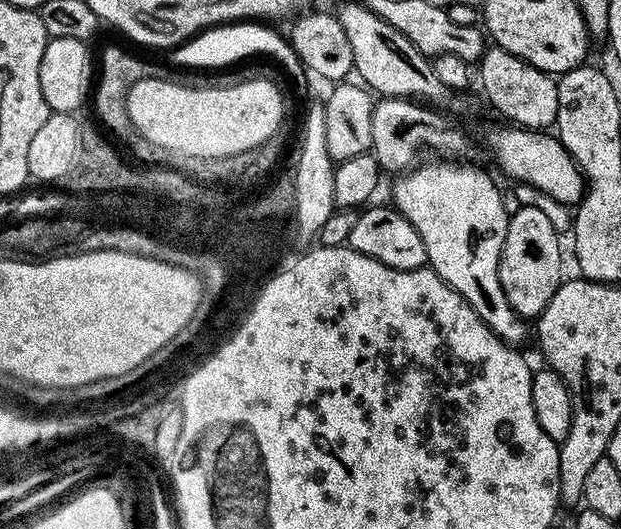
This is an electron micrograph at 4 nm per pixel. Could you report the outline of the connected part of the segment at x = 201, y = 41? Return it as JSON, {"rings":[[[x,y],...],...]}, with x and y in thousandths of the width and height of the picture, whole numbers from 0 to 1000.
{"rings":[[[395,40],[366,43],[325,57],[320,64],[314,64],[312,70],[306,72],[304,78],[285,87],[275,98],[275,104],[279,102],[277,112],[283,119],[303,127],[345,130],[348,127],[364,127],[390,112],[425,100],[444,112],[457,127],[480,174],[493,174],[498,144],[490,121],[477,104],[475,93],[469,89],[465,76],[459,68],[451,70],[422,47],[427,45]]]}

